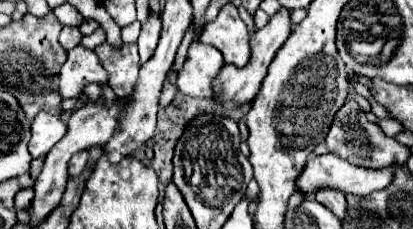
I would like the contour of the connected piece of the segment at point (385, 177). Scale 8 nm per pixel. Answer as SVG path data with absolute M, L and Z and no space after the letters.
M328 153L328 155L320 155L320 157L312 157L304 169L304 173L300 175L300 181L296 183L298 191L306 193L306 195L314 195L316 189L322 189L324 185L328 187L334 187L334 189L340 189L342 193L356 193L356 195L362 195L366 197L368 193L372 191L378 191L378 189L384 189L392 183L394 179L394 167L384 167L384 169L366 169L366 167L358 167L358 165L352 165L340 157L336 157L334 153Z

